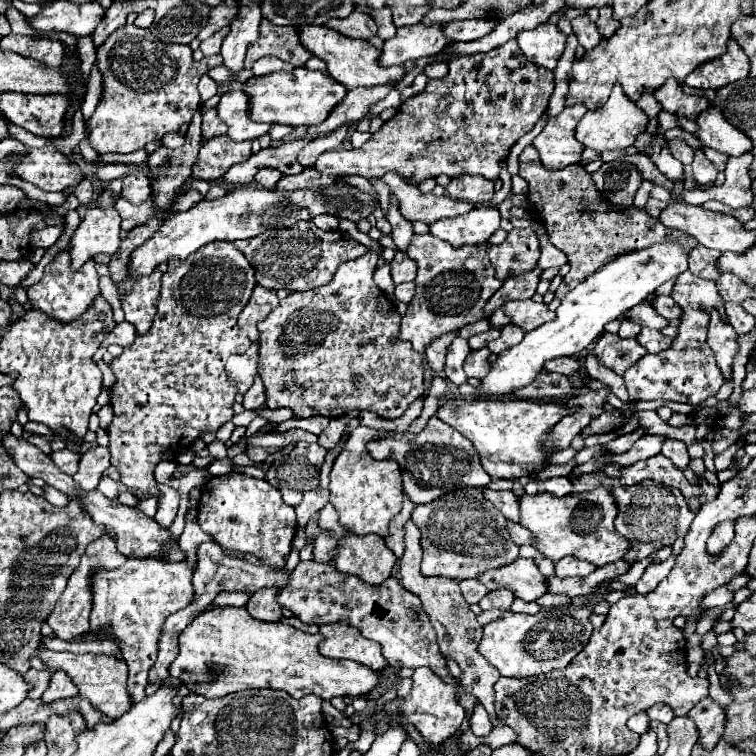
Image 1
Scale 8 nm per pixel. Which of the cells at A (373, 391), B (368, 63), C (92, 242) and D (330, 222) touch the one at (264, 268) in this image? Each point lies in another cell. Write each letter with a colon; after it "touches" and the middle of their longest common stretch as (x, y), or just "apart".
A: touches (333, 275)
B: apart
C: apart
D: touches (321, 228)

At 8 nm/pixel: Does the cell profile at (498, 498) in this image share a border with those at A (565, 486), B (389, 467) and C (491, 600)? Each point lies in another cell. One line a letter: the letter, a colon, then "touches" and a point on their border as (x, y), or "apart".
A: apart
B: apart
C: apart

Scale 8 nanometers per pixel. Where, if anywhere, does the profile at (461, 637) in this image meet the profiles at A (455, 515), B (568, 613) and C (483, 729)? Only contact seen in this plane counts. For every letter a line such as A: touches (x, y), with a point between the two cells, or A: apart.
A: touches (422, 556)
B: touches (484, 656)
C: touches (487, 712)

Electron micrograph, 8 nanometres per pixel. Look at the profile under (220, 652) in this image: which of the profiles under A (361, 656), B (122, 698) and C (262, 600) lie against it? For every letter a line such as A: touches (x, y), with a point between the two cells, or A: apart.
A: touches (342, 659)
B: apart
C: touches (257, 619)

